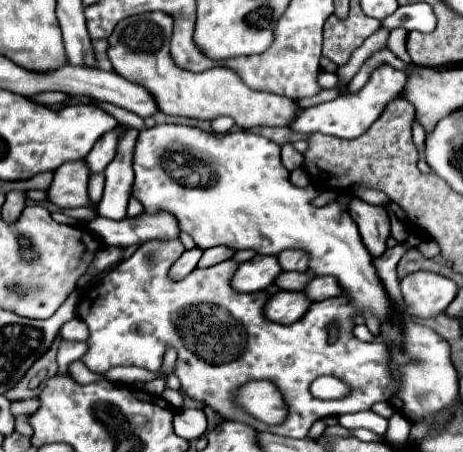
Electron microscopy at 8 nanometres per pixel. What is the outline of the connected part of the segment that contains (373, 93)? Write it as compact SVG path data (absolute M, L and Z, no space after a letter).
M380 65L368 79L368 83L354 95L340 95L338 99L324 103L324 105L314 105L310 109L302 109L298 117L292 121L290 129L296 133L324 133L324 135L336 135L336 137L358 137L362 135L384 111L384 107L396 99L406 83L406 73L398 71L390 65Z

